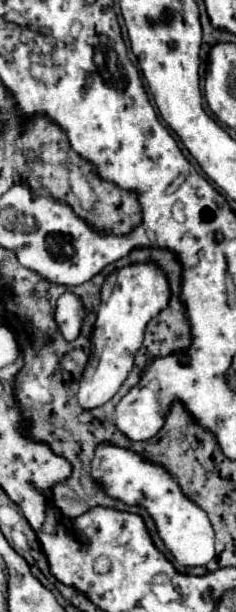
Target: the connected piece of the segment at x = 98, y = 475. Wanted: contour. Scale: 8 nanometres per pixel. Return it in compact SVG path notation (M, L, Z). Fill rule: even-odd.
M105 441L97 445L95 457L91 461L91 477L107 495L127 505L149 507L149 513L157 523L159 537L163 539L165 547L175 555L179 565L207 565L215 557L215 533L207 513L185 497L185 493L179 489L179 483L163 465L151 463L131 449L113 447Z

